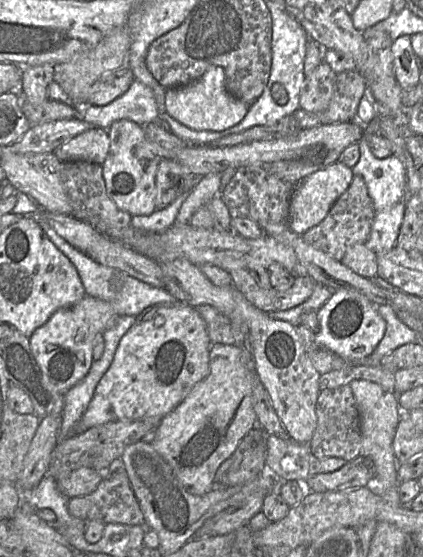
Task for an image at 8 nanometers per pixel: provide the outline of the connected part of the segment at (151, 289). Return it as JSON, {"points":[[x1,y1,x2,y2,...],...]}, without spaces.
{"points":[[46,223,40,224,52,243,71,261,76,268,86,294,95,298,110,301,114,305,113,308,119,316,136,317,151,306,178,302,175,297,164,288,151,286,119,269,99,264,69,244]]}

